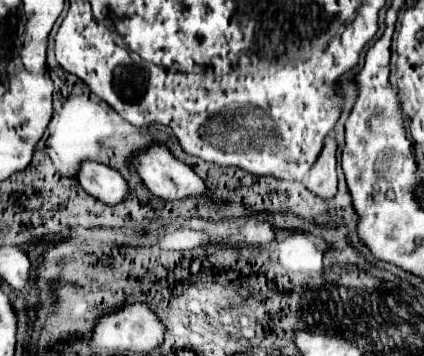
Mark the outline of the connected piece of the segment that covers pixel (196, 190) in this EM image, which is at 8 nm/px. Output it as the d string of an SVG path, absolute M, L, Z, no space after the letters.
M151 145L151 149L139 153L133 163L139 177L159 199L173 201L201 197L205 201L213 201L209 197L205 181L195 175L189 165L175 159L165 145Z

